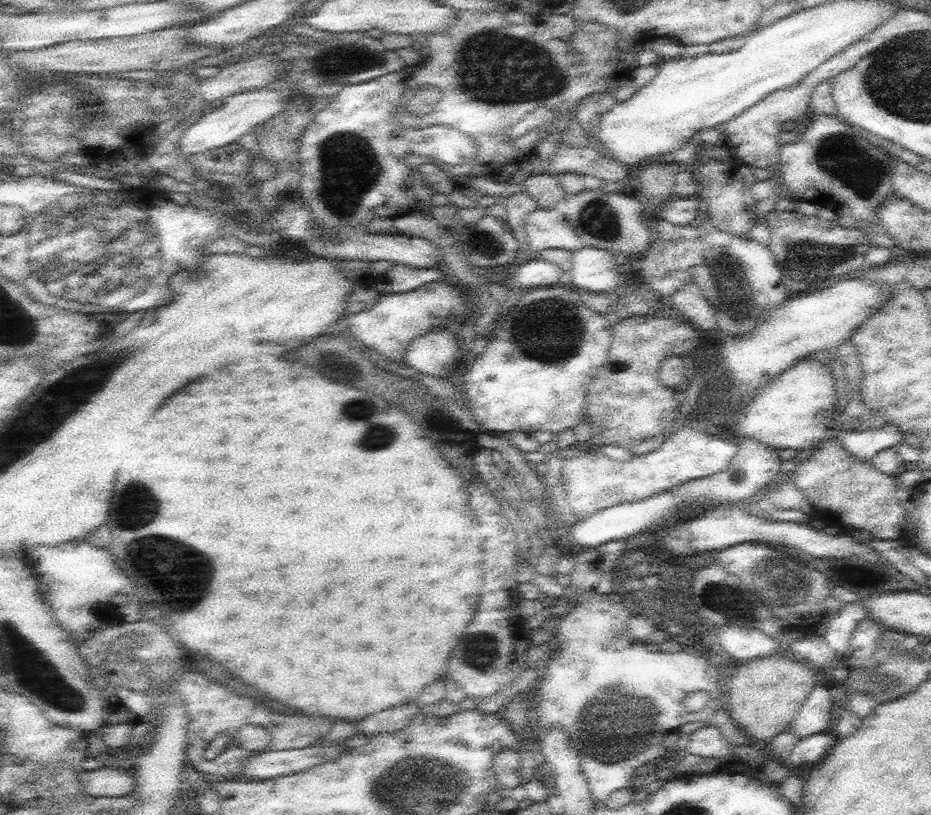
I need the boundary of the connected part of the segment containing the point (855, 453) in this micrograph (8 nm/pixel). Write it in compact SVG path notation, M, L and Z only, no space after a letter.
M886 425L878 430L866 429L862 432L843 434L846 452L857 462L871 462L882 449L904 443L904 433L896 425Z

